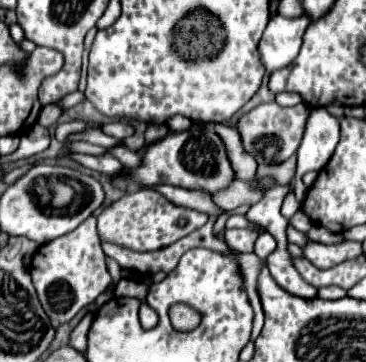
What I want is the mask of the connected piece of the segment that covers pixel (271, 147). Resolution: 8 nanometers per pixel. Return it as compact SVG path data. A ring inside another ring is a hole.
M266 102L242 114L236 122L236 130L240 132L244 150L258 162L284 162L298 150L298 142L302 142L306 120L308 120L308 104L304 102L290 108L282 108L276 102Z

